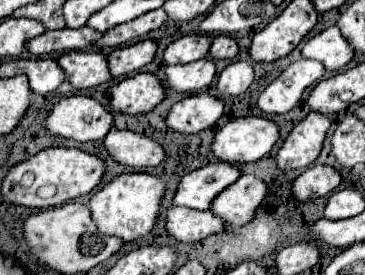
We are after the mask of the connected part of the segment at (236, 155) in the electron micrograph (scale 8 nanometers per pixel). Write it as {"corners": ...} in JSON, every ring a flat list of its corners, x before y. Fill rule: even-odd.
{"corners":[[264,116,236,118,224,124,212,140,212,154,220,162,246,164,260,160,278,140,278,126]]}

